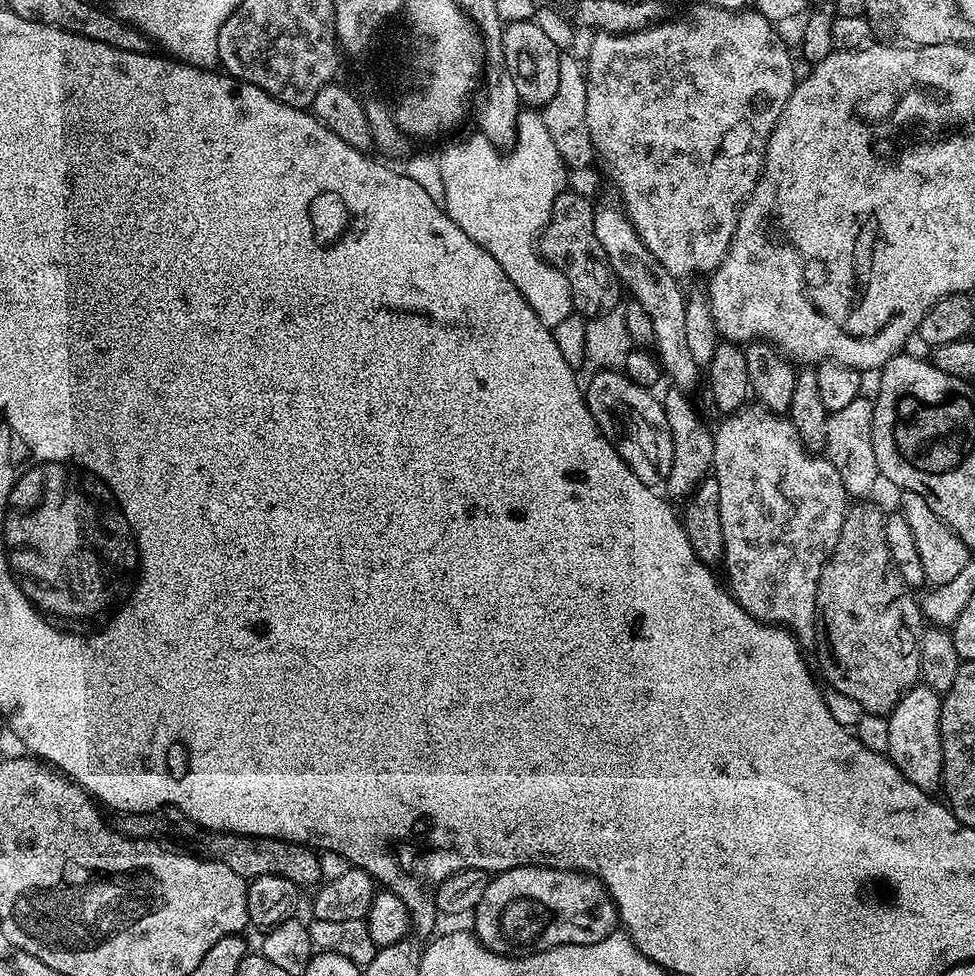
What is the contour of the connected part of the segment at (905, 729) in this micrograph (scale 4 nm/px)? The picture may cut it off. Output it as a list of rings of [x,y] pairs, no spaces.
[[[923,682],[917,683],[915,688],[910,689],[905,696],[896,703],[892,712],[887,715],[890,726],[890,746],[887,750],[887,757],[892,761],[898,771],[906,779],[914,782],[914,786],[921,788],[923,792],[935,793],[941,787],[944,778],[944,759],[942,758],[942,738],[940,737],[940,701],[941,693],[927,688]]]

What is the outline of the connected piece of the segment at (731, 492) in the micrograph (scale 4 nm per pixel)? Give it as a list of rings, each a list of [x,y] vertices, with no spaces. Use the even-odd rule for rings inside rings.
[[[749,402],[736,412],[727,413],[720,425],[715,425],[712,441],[714,442],[714,458],[712,472],[718,482],[718,506],[722,510],[722,542],[724,543],[724,559],[722,568],[728,571],[727,587],[733,598],[742,605],[751,616],[763,624],[774,624],[788,629],[797,640],[807,642],[818,636],[818,609],[816,595],[818,594],[818,578],[822,574],[822,566],[830,558],[834,546],[838,546],[838,534],[842,534],[842,522],[850,507],[848,491],[842,486],[842,478],[838,478],[838,470],[829,462],[827,455],[809,451],[798,436],[787,415],[772,412],[759,402]]]

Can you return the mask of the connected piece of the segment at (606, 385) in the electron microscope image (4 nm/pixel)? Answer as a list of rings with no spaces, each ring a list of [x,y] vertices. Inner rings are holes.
[[[600,370],[586,384],[588,409],[602,434],[616,447],[618,454],[642,478],[653,486],[665,483],[674,462],[674,442],[670,438],[670,426],[666,422],[663,403],[652,397],[647,388],[638,386],[620,370]]]

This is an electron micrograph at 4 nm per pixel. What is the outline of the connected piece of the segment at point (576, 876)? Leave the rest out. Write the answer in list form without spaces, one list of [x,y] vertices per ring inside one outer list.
[[[538,866],[508,868],[505,872],[495,873],[488,881],[486,894],[482,894],[482,902],[478,902],[474,919],[474,935],[480,945],[499,956],[513,958],[532,956],[536,952],[545,952],[567,944],[579,944],[585,938],[595,942],[606,938],[618,928],[616,904],[608,896],[601,880],[589,876],[587,872],[567,872]]]

